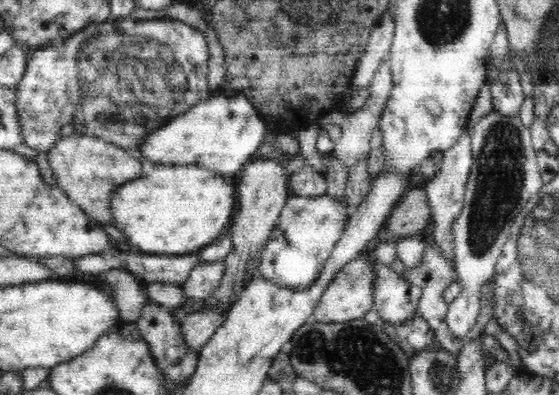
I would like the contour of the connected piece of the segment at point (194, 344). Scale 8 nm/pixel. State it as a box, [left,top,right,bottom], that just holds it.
[182,303,226,351]

